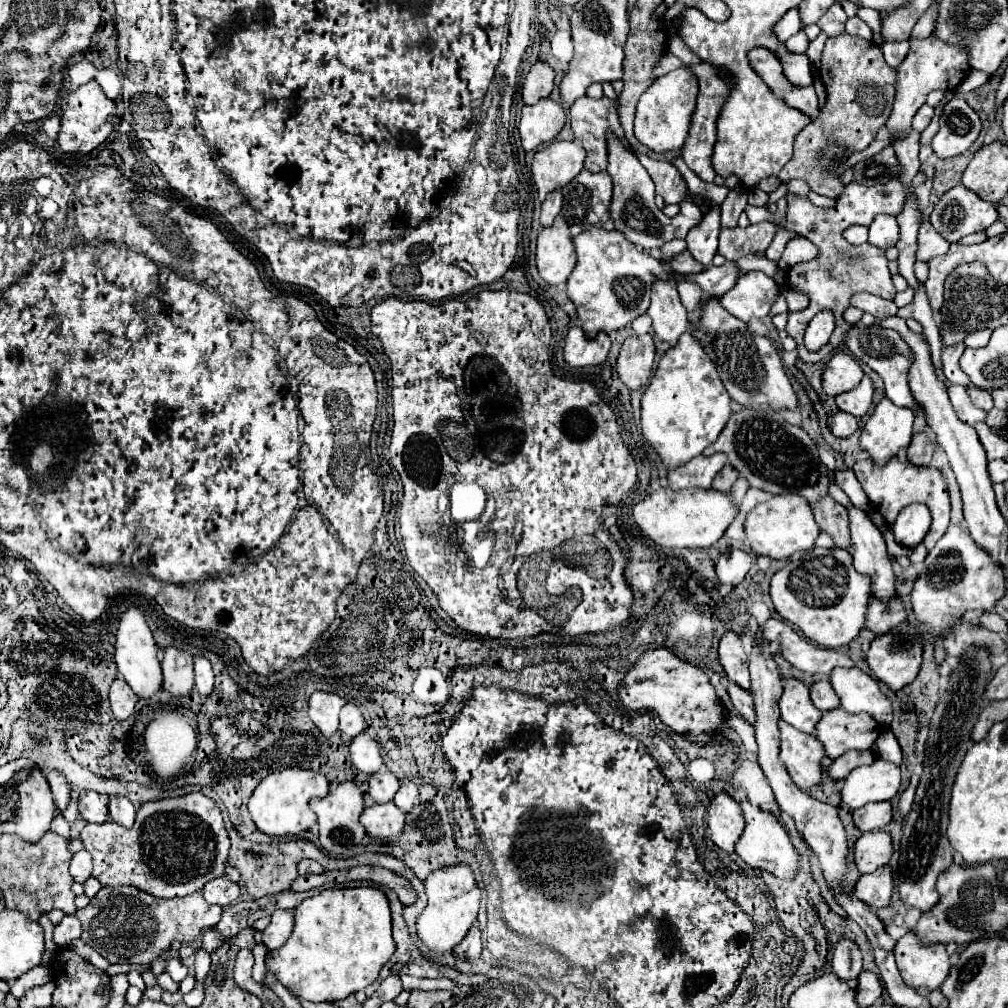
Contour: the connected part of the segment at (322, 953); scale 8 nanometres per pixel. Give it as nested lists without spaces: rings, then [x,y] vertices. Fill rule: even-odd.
[[[370,886],[324,890],[296,908],[294,932],[284,946],[268,952],[266,966],[294,996],[336,1002],[370,986],[394,950],[390,904],[382,890]]]

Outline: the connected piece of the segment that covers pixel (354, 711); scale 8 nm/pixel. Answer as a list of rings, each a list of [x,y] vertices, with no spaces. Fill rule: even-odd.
[[[348,702],[342,710],[340,710],[340,732],[348,734],[350,738],[358,736],[358,732],[362,732],[366,728],[362,712],[356,704]]]

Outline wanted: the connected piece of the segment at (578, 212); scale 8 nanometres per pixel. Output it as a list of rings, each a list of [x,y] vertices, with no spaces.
[[[582,170],[574,182],[568,182],[562,188],[564,194],[564,218],[568,224],[580,224],[580,226],[596,226],[610,218],[610,200],[612,200],[612,178],[608,172],[590,172]]]

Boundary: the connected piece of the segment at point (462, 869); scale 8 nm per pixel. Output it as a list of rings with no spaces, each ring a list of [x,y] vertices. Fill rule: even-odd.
[[[466,862],[444,866],[430,872],[428,878],[424,880],[424,886],[428,894],[428,906],[424,908],[424,912],[416,922],[418,936],[430,950],[436,950],[436,952],[454,950],[454,946],[460,944],[460,940],[466,936],[466,930],[476,922],[480,888],[476,884],[474,872]]]

